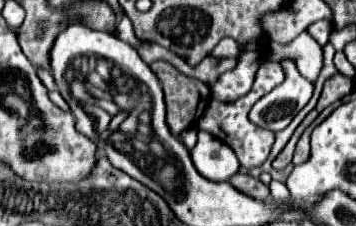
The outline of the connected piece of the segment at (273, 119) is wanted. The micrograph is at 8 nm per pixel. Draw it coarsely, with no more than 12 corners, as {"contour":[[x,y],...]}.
{"contour":[[285,60],[285,82],[257,100],[249,120],[273,132],[311,100],[313,82]]}

